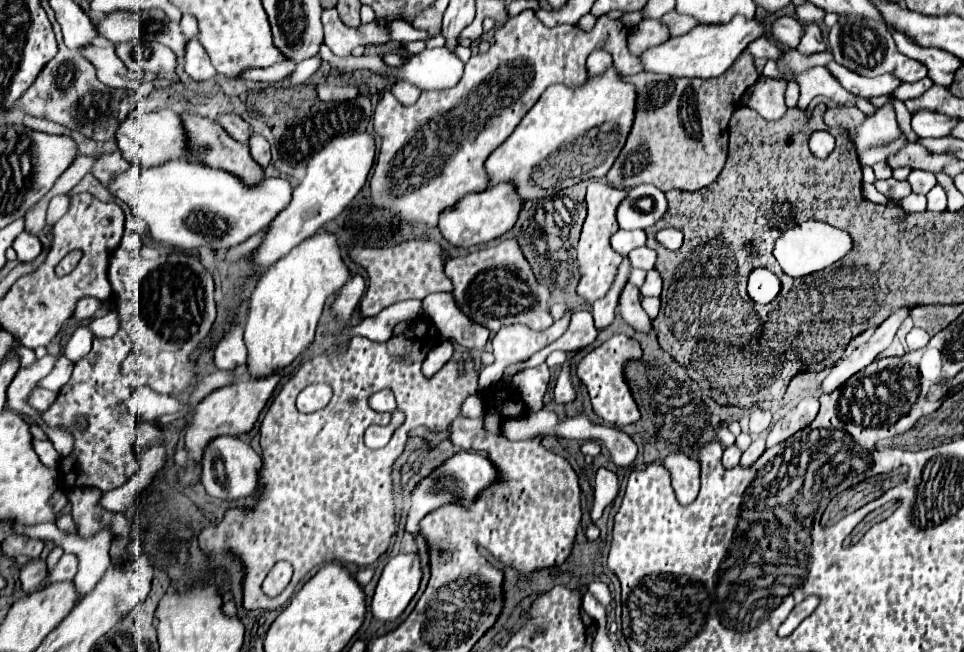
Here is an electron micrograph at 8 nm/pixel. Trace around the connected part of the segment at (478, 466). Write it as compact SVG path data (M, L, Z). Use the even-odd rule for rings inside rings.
M460 452L450 460L446 460L440 468L436 468L428 478L424 478L418 484L418 488L412 492L412 508L410 508L408 520L420 522L428 512L446 504L460 504L468 508L486 486L496 482L496 478L498 478L498 472L486 456L480 456L476 452Z

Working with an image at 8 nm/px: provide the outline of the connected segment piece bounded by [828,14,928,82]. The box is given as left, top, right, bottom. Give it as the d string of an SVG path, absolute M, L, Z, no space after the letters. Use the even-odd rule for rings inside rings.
M838 14L838 22L830 28L828 42L830 42L830 50L832 50L834 60L860 76L874 78L880 74L892 74L892 76L900 78L902 82L918 82L918 80L926 78L926 72L928 72L926 66L900 54L890 30L882 22L866 20L864 16Z

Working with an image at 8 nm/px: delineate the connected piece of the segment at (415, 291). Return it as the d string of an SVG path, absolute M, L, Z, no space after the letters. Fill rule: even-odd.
M408 240L382 248L352 246L348 256L368 274L366 296L360 302L360 314L364 318L376 316L382 308L400 300L422 300L432 292L452 292L452 282L444 274L444 262L448 254L434 240Z

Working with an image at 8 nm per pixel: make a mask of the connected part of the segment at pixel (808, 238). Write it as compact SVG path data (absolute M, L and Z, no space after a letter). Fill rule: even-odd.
M802 222L790 230L786 230L774 244L774 258L780 264L780 268L792 276L792 278L802 278L808 274L814 274L818 270L824 270L832 262L844 258L852 248L850 236L844 230L838 228L826 228L820 226L820 222Z

